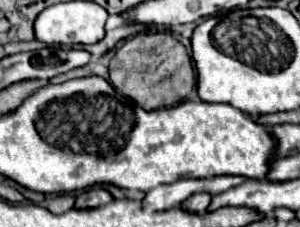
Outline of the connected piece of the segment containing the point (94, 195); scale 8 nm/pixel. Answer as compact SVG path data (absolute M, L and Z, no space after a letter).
M88 188L76 196L76 208L96 208L102 204L108 204L112 200L112 194L106 188Z

